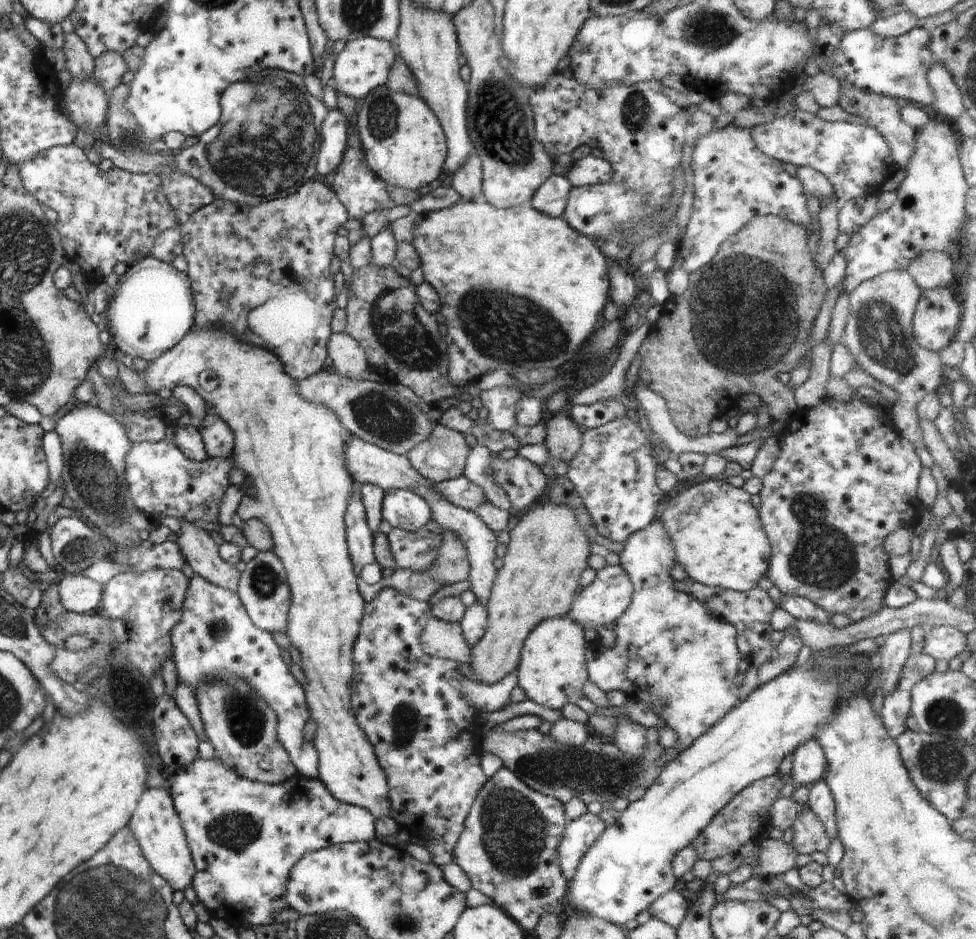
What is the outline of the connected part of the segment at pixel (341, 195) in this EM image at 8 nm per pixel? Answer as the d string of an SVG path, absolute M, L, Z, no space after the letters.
M354 122L349 127L349 135L347 137L347 146L342 162L336 172L328 179L331 189L334 190L338 200L342 202L344 208L346 208L346 212L352 219L362 219L369 212L392 210L395 203L388 194L385 182L368 168L365 154L363 153L362 140L358 135L358 128Z

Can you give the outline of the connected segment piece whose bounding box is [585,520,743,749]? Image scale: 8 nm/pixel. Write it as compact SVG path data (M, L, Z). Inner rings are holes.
M660 520L631 534L625 540L620 560L621 567L632 581L632 598L626 612L612 624L616 633L613 646L604 646L600 639L587 641L587 678L606 693L618 690L624 694L636 694L640 690L642 702L646 702L646 706L676 732L677 746L688 748L740 702L740 687L735 682L735 676L739 673L738 664L743 658L737 647L737 630L725 620L718 620L695 597L676 590L675 580L670 574L678 564L676 548Z

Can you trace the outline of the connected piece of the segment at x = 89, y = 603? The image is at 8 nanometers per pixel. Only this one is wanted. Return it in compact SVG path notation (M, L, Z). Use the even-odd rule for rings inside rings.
M84 574L61 575L57 586L60 595L60 604L64 606L64 610L70 613L92 612L100 604L103 586Z

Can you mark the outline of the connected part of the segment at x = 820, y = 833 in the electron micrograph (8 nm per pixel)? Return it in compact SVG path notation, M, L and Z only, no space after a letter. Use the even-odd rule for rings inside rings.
M804 810L800 818L794 820L792 826L794 836L790 843L799 854L812 854L812 852L827 852L831 839L826 828L812 810Z

